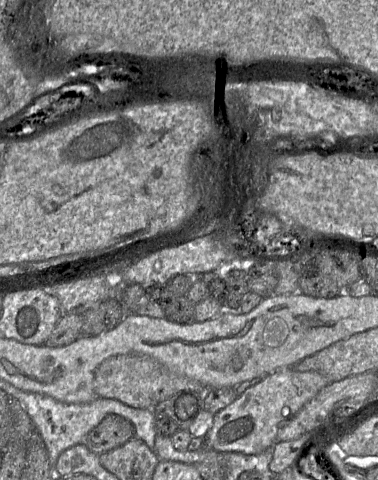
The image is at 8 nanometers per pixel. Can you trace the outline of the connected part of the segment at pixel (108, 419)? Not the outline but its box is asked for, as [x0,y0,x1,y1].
[81,414,134,455]

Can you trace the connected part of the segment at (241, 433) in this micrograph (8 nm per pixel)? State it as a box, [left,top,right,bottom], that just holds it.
[204,368,327,453]

